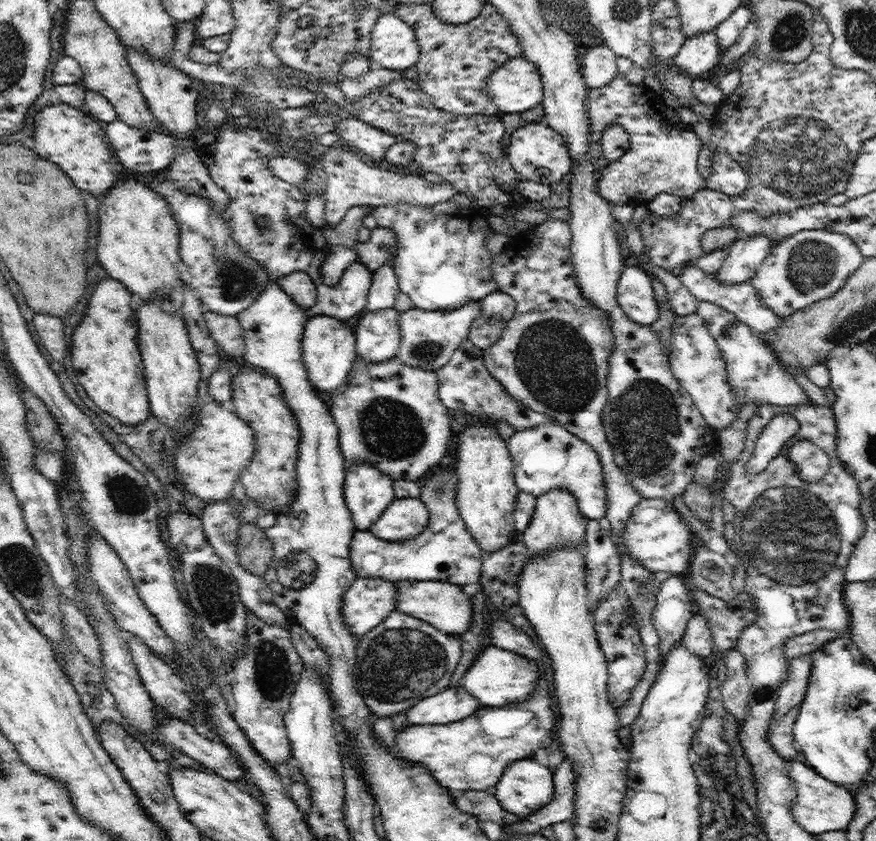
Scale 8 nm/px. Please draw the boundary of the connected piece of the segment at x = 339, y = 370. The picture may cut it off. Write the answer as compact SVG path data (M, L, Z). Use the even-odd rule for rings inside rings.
M315 316L305 325L302 338L302 359L314 390L327 395L348 380L357 356L355 332L336 317Z

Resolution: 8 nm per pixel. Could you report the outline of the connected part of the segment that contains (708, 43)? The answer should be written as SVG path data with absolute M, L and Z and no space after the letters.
M712 30L686 37L676 56L674 66L679 72L696 79L700 74L707 73L719 64L721 56L722 49L718 44L716 32Z

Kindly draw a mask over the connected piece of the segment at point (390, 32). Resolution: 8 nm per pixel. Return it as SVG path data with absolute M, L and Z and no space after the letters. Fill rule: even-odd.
M381 13L371 34L370 58L382 68L403 71L416 66L420 44L409 24L396 13Z

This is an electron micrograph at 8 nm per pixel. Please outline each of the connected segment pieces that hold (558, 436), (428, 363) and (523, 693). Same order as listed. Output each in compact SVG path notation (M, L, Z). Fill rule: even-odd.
M558 422L516 432L507 440L514 462L516 486L522 491L540 496L552 488L570 490L578 507L588 519L600 520L606 516L606 485L598 453Z
M480 301L466 302L464 306L454 310L430 311L414 308L402 312L399 317L401 342L396 356L413 368L435 372L450 361L462 342L469 339L470 326L478 316L481 316Z
M490 645L473 661L462 680L463 687L479 700L479 704L486 709L495 710L508 703L518 703L530 697L536 691L538 675L538 666L534 661Z

